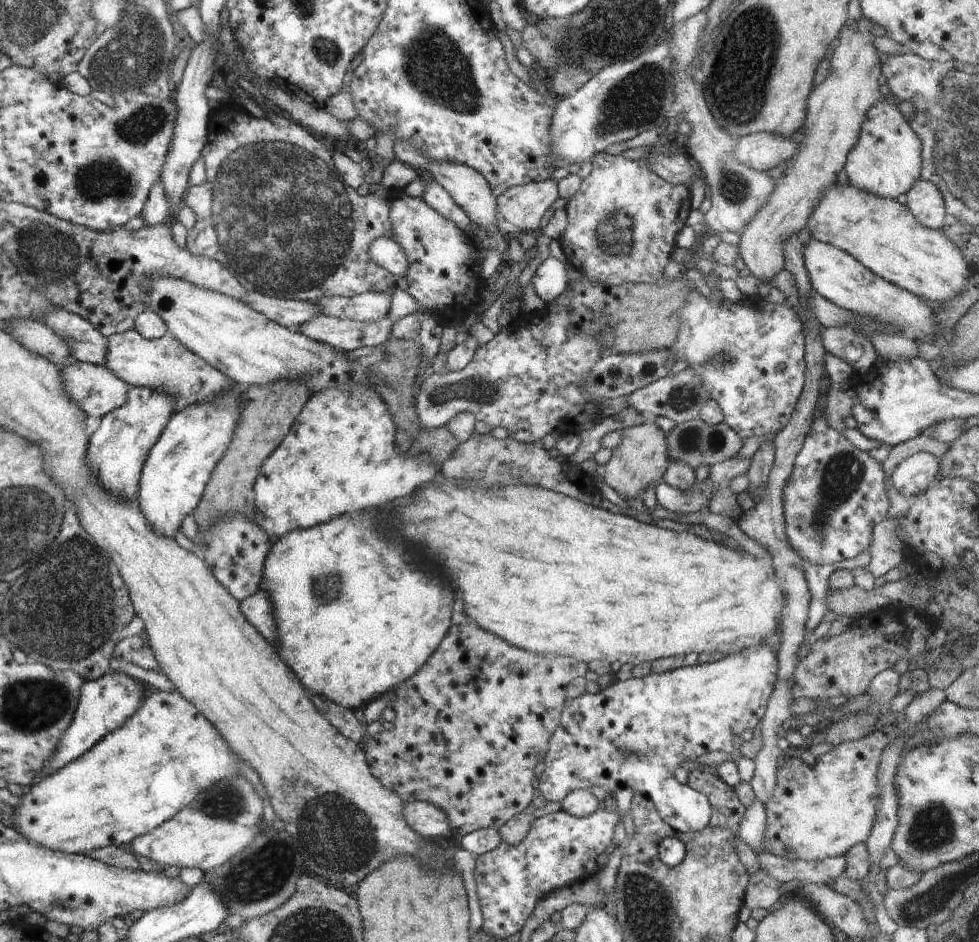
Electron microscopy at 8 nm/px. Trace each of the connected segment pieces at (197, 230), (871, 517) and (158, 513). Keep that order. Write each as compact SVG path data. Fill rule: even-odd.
M214 108L209 114L208 136L206 144L201 150L201 155L204 159L206 180L196 187L189 186L184 198L185 204L192 208L197 216L196 223L187 231L186 248L192 254L204 256L210 258L210 260L218 260L223 265L227 265L230 274L236 277L236 280L242 284L246 291L258 291L260 294L280 297L281 299L315 302L317 298L324 296L354 297L367 291L381 291L390 293L391 296L394 294L394 290L397 288L397 278L381 268L371 258L369 247L372 242L375 242L376 236L392 238L392 228L389 223L389 204L394 196L404 192L405 188L386 192L384 200L378 194L369 193L367 196L360 196L356 189L343 182L342 175L333 164L331 150L326 149L326 146L320 142L320 137L297 122L284 118L280 112L275 113L271 109L266 112L265 117L256 118L248 111L244 112L244 110L238 112L238 110L218 110L218 108Z
M828 377L822 382L811 428L806 434L802 449L796 456L793 472L783 491L787 542L802 560L816 565L834 564L842 559L852 559L862 554L870 547L874 528L885 520L890 511L890 502L885 489L887 476L881 465L870 456L869 452L855 448L843 434L833 430L823 415L827 391L831 384Z
M228 392L218 394L212 402L196 402L173 412L166 428L150 449L138 499L142 514L146 514L146 522L158 536L173 538L180 530L182 520L194 513L212 471L224 456L238 426L239 400L236 394Z

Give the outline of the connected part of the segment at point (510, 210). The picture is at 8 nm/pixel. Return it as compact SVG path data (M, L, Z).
M553 179L511 187L497 198L499 232L509 238L518 232L538 231L542 217L558 198L558 184Z

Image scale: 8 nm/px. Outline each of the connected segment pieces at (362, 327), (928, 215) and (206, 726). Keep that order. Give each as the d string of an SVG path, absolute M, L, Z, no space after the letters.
M314 314L301 326L300 332L316 342L326 343L344 353L361 347L384 345L391 339L393 321L381 319L373 321L352 321Z
M919 179L908 193L906 207L910 213L927 228L937 230L945 226L945 203L938 188L929 181Z
M178 691L154 692L154 694L150 694L150 696L141 703L142 705L137 712L134 713L120 729L116 729L113 733L102 738L88 753L78 756L76 760L68 762L66 766L62 766L62 768L58 768L58 770L48 774L48 776L42 778L38 784L25 788L24 794L20 797L19 805L16 806L16 808L14 807L14 828L18 831L18 834L26 836L26 838L28 838L30 842L34 842L36 846L42 846L42 848L48 848L48 850L65 853L86 855L90 850L106 848L112 845L127 847L134 838L154 831L155 828L158 828L163 822L170 820L179 810L186 808L202 790L206 790L206 788L210 788L212 784L222 782L222 780L226 780L226 778L232 778L232 780L240 778L241 773L238 770L238 766L240 766L241 763L240 756L236 756L236 754L232 752L232 748L230 748L226 740L220 736L220 732L212 726L210 719L206 718L199 710L196 710L194 704L188 702L183 696L180 696Z

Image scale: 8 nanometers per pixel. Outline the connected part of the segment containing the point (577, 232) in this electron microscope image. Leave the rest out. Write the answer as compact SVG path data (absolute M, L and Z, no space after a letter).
M599 153L591 160L592 172L581 180L578 191L565 207L568 227L560 240L567 261L583 277L608 285L623 283L655 284L664 278L664 268L675 250L675 239L686 225L691 212L690 192L686 185L674 185L659 178L649 166L648 158L629 160Z

